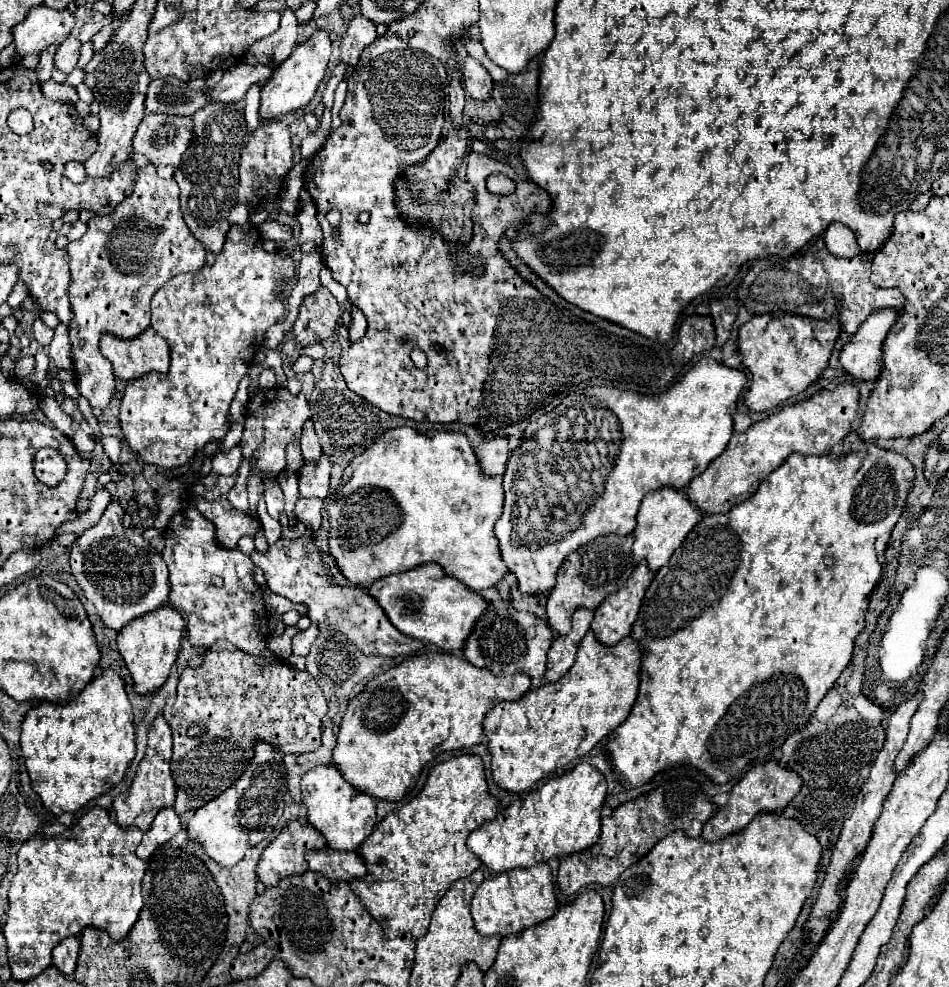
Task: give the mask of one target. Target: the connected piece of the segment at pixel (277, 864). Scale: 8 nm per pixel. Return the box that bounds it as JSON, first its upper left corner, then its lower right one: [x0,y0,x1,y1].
[256,819,326,885]

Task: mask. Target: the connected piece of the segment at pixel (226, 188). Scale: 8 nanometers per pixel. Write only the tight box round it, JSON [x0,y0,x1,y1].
[174,101,246,253]

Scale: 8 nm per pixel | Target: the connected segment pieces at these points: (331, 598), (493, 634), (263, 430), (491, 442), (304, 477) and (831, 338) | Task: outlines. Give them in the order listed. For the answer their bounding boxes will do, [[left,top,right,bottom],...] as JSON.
[[252,529,418,657],[464,587,554,677],[240,387,310,479],[476,437,510,475],[298,455,330,499],[738,313,840,411]]

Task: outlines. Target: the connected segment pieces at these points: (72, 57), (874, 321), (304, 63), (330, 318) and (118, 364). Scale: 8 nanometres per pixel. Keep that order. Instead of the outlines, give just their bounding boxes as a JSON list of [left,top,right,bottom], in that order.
[[54,37,80,73],[840,309,902,379],[260,29,332,119],[292,287,342,349],[100,327,170,381]]

